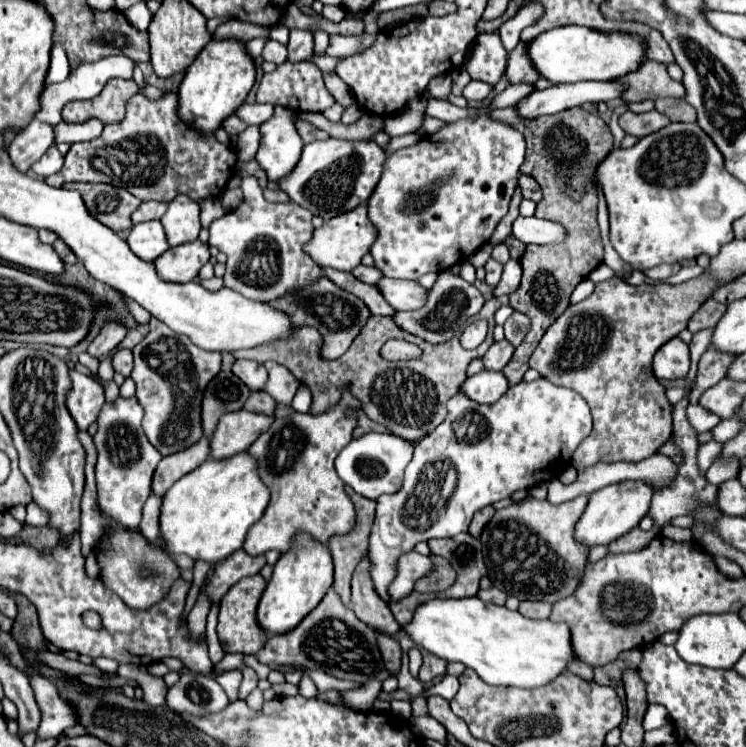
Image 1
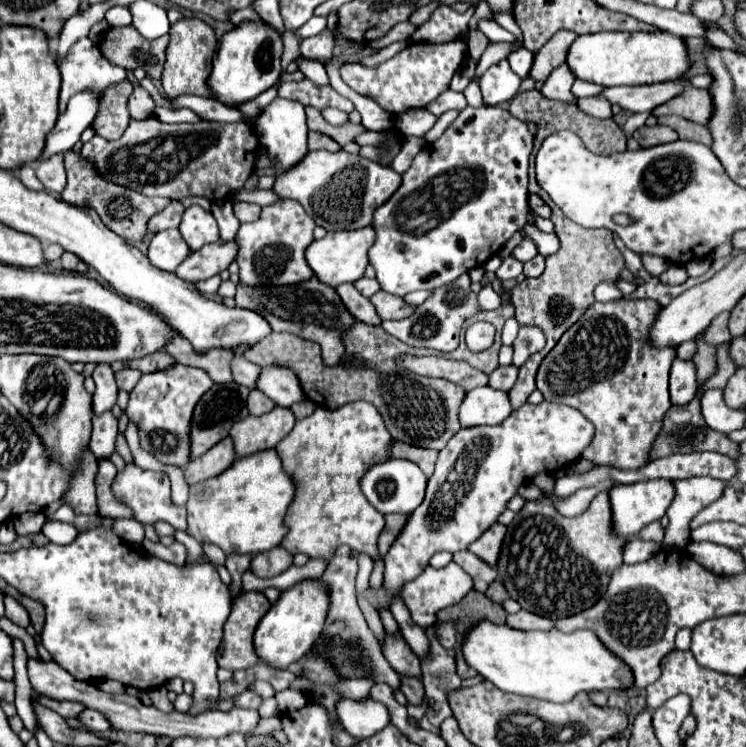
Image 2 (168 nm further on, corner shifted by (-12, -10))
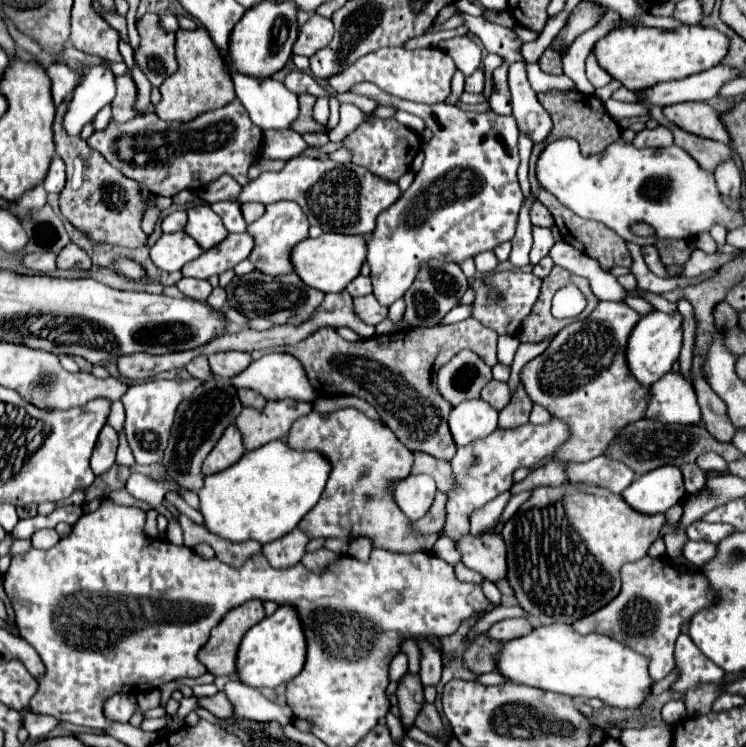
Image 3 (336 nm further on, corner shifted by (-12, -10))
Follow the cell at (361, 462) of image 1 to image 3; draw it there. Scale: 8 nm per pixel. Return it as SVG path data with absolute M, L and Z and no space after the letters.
M408 475L394 485L394 501L402 513L416 521L428 513L434 503L436 485L428 475Z

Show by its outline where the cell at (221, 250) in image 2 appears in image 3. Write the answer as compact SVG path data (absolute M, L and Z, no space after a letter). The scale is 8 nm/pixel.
M248 233L228 235L220 245L204 251L200 259L188 263L188 267L182 269L182 275L196 279L222 275L224 271L234 269L240 261L244 261L252 253L252 247L254 247L254 239Z

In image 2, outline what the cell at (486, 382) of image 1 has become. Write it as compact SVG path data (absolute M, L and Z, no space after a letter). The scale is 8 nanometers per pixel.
M476 387L466 395L460 407L460 425L496 425L502 423L510 413L512 405L508 403L508 395L504 391L496 391L492 387Z

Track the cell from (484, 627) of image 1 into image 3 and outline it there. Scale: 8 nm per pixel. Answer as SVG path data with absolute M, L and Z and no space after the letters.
M560 623L542 625L520 639L504 643L498 655L498 671L512 683L570 697L600 699L604 705L618 709L640 709L654 683L648 675L648 659L644 655L608 635L580 635L570 625Z

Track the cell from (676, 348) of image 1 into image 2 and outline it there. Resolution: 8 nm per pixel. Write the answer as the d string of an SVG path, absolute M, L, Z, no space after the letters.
M674 359L672 369L670 369L670 399L672 399L672 405L690 403L696 389L698 389L696 369L692 367L692 361Z

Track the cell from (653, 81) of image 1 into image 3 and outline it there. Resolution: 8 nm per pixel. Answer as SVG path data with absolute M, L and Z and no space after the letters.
M678 103L664 107L664 115L682 131L700 135L704 139L728 143L728 131L718 119L718 113L708 103Z

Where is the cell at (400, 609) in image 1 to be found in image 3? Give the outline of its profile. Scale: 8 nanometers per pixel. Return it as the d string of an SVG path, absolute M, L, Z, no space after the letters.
M464 563L454 565L454 569L456 569L456 577L458 577L460 581L472 581L472 583L480 583L480 581L482 581L482 577L480 577L476 571L464 567Z

